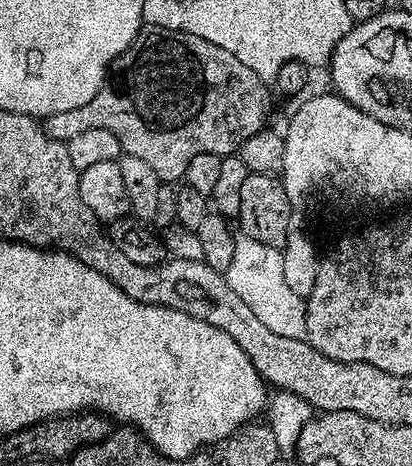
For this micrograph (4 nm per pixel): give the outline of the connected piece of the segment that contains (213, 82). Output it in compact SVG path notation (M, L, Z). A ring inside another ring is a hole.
M148 28L137 34L136 39L128 45L127 50L116 59L110 77L100 87L100 91L94 96L94 100L90 100L90 104L86 104L82 108L74 108L70 112L52 114L43 119L42 125L51 138L65 144L74 136L78 136L78 132L82 132L86 128L106 128L106 132L118 136L118 144L123 153L138 156L138 160L150 164L150 168L154 168L154 176L158 176L161 183L176 184L183 179L186 164L190 164L190 160L194 160L194 156L202 156L203 154L235 155L245 138L254 136L259 130L265 129L267 122L264 121L268 118L268 90L264 86L267 86L265 79L258 77L254 68L246 68L246 64L242 64L242 60L238 60L238 56L230 56L230 52L226 52L226 48L218 48L198 36L185 34L179 30Z

